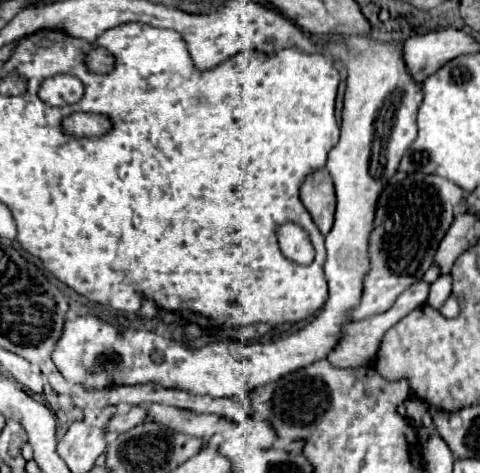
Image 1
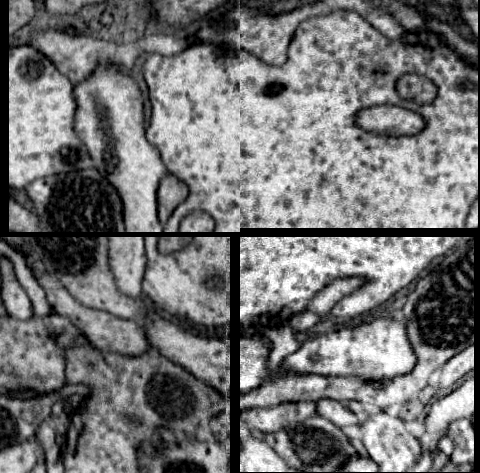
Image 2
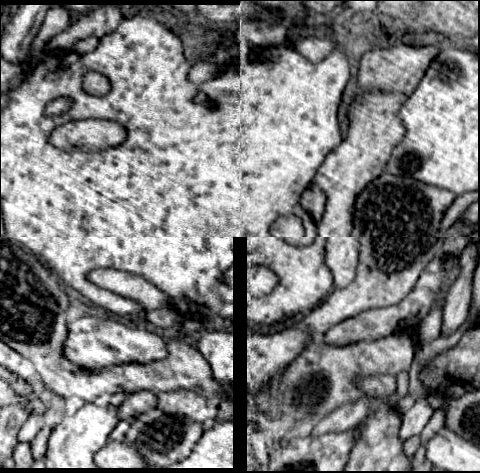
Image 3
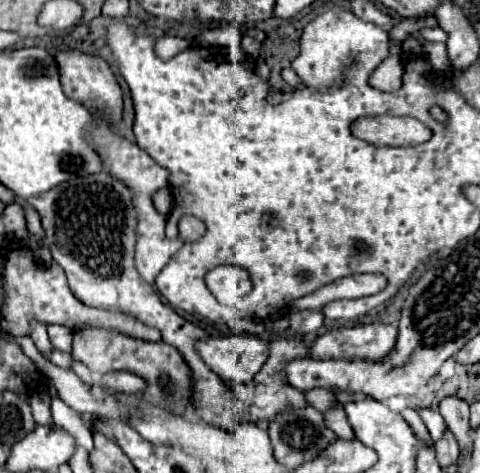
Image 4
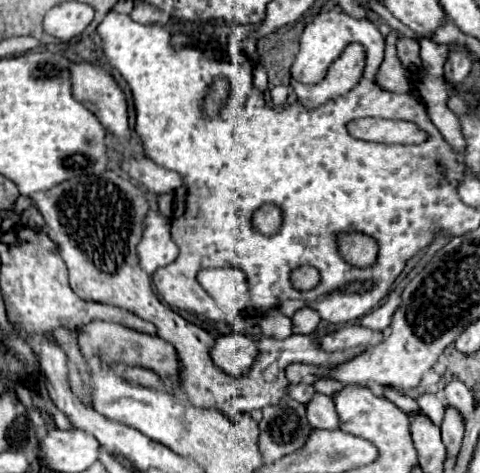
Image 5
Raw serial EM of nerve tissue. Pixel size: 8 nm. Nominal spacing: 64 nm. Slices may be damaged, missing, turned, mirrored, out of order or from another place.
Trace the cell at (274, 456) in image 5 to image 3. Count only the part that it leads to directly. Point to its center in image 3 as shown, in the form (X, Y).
(161, 440)

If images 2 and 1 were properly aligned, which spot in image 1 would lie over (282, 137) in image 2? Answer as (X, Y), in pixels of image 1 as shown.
(192, 149)

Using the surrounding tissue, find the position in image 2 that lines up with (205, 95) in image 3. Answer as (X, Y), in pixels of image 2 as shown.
(272, 81)

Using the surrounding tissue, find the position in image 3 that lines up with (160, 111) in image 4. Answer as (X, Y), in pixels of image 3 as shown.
(316, 112)

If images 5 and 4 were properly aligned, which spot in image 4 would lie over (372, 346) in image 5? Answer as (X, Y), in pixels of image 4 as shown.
(375, 347)

